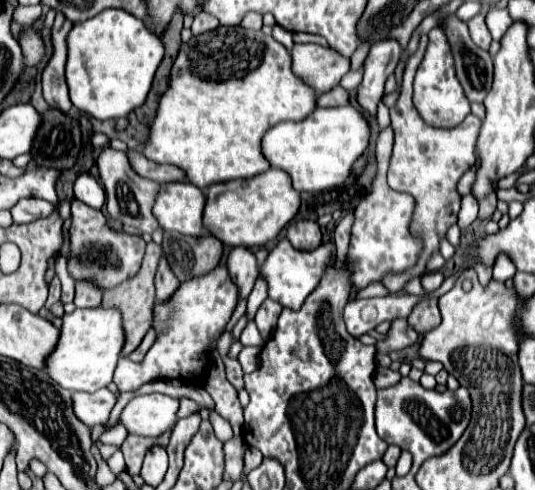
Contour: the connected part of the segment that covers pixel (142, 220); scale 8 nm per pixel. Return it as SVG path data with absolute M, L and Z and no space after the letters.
M103 148L103 152L97 158L97 168L99 176L105 188L107 196L107 210L113 218L119 218L125 226L133 226L145 234L151 234L153 230L159 228L157 218L153 216L153 204L155 204L155 194L159 194L159 184L155 180L147 180L131 168L131 162L125 152L117 152L113 148Z

